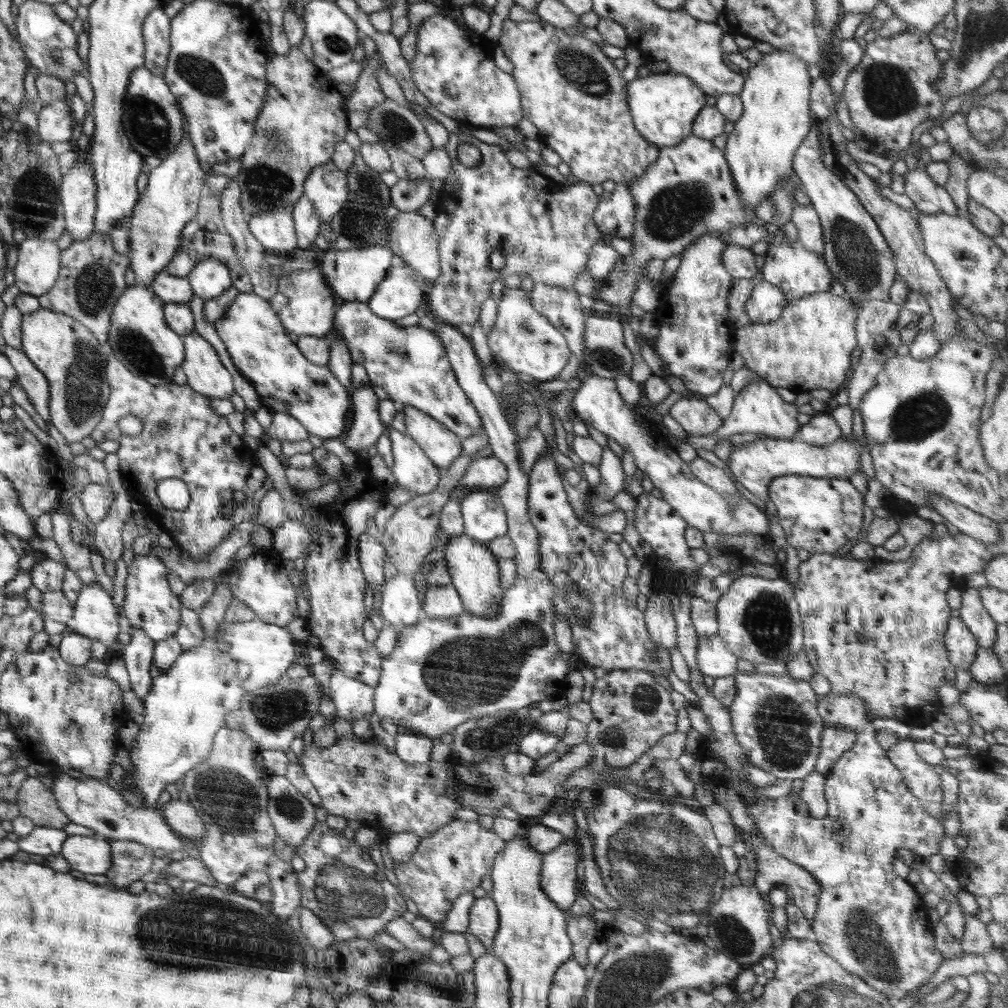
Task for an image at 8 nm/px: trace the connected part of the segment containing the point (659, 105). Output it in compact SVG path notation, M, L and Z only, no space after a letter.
M651 73L644 78L637 77L627 84L628 108L636 132L646 142L656 148L675 146L682 143L686 136L692 135L694 120L706 104L702 90L682 74Z

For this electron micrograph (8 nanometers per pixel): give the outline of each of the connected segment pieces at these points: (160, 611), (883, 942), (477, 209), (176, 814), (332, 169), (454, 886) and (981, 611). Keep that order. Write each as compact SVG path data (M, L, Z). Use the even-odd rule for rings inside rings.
M153 552L136 555L128 563L128 578L126 580L126 599L124 600L125 616L132 628L142 630L154 642L174 637L182 620L181 599L175 596L167 580L167 569L159 555Z
M830 694L828 699L818 700L817 711L825 724L844 727L856 735L852 748L826 774L824 792L827 815L821 819L812 817L801 804L801 797L793 792L776 799L759 797L753 804L748 804L747 809L754 821L754 830L758 830L762 841L780 856L805 868L818 881L821 891L811 927L815 934L814 940L822 952L895 1003L908 993L915 993L921 984L929 982L944 958L934 946L935 936L928 908L914 886L894 872L893 860L899 848L911 850L922 859L939 854L940 843L946 837L944 827L940 820L924 809L922 800L908 790L900 771L887 757L887 750L876 741L877 730L867 717L862 699L851 694Z
M449 133L448 143L443 150L451 159L451 171L441 181L440 193L445 208L438 211L433 220L438 233L440 274L434 279L433 289L425 295L429 313L437 320L448 325L475 324L479 320L480 309L484 300L491 296L491 286L495 280L504 280L507 276L518 274L532 278L534 284L551 284L558 288L574 290L576 277L587 270L589 250L601 240L602 233L594 224L594 211L600 196L593 191L593 185L576 183L568 187L554 188L550 192L550 181L538 174L534 168L516 168L512 166L504 149L489 146L472 135ZM468 144L482 153L482 160L472 168L464 166L458 159L458 147ZM500 250L506 263L502 269L490 267L490 254Z
M165 797L159 808L165 821L179 836L191 839L196 843L203 839L206 823L199 818L192 804L182 802L180 799Z
M332 161L313 168L303 184L303 195L309 198L321 223L339 216L347 201L349 188L347 172L341 171Z
M456 818L430 837L420 840L411 858L394 861L394 873L402 894L412 899L420 916L426 917L436 928L442 928L458 895L480 886L481 880L491 874L495 859L504 847L505 841L492 829L482 828L477 821Z
M967 588L961 593L961 608L955 615L966 624L966 628L976 638L978 646L993 650L997 624L980 600L978 589Z

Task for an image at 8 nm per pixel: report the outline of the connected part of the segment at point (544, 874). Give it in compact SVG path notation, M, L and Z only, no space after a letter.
M566 840L560 846L554 848L543 856L541 868L541 889L545 895L560 909L567 911L576 901L576 864L580 856L581 843L579 840Z

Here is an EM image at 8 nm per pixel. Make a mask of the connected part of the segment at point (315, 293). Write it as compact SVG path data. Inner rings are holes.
M318 267L310 270L293 270L280 277L278 292L269 298L269 303L285 330L295 339L306 335L324 337L333 328L334 292Z

